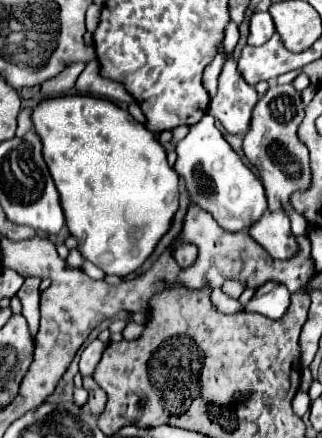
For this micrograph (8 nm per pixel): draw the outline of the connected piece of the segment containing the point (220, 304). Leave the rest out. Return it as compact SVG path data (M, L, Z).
M214 289L214 291L212 291L210 301L212 301L212 305L214 305L214 309L216 309L218 313L238 313L238 311L242 311L242 305L238 303L238 299L228 297L228 295L222 293L220 289Z

